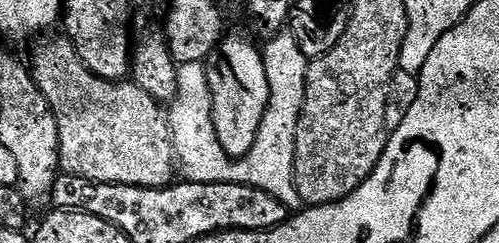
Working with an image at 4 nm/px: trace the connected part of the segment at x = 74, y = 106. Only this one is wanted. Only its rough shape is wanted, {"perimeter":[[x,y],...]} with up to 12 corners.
{"perimeter":[[67,39],[30,72],[67,176],[173,184],[168,109]]}

